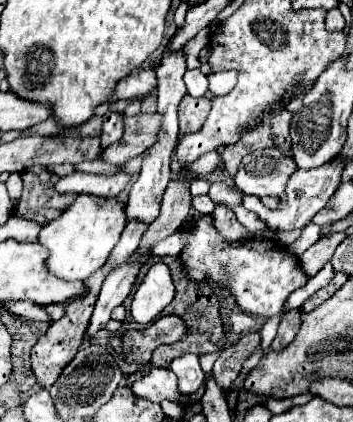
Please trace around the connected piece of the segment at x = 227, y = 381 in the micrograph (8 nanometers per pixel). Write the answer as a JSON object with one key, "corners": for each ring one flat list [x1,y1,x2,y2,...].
{"corners":[[249,332,249,334,243,334,241,340,235,346,225,348,221,352,221,356,217,358,217,362,213,366,213,376,215,376,215,382,221,388,225,398,233,390,233,382,237,380,245,358,249,358,251,352,259,344,261,344,261,334,259,332]]}

